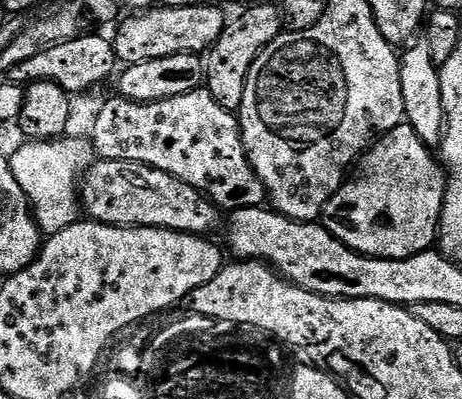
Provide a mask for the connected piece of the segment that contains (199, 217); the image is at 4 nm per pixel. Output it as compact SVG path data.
M94 160L83 181L83 209L90 218L104 225L124 225L138 229L170 229L176 233L209 235L223 221L218 209L195 187L150 165L134 161Z

